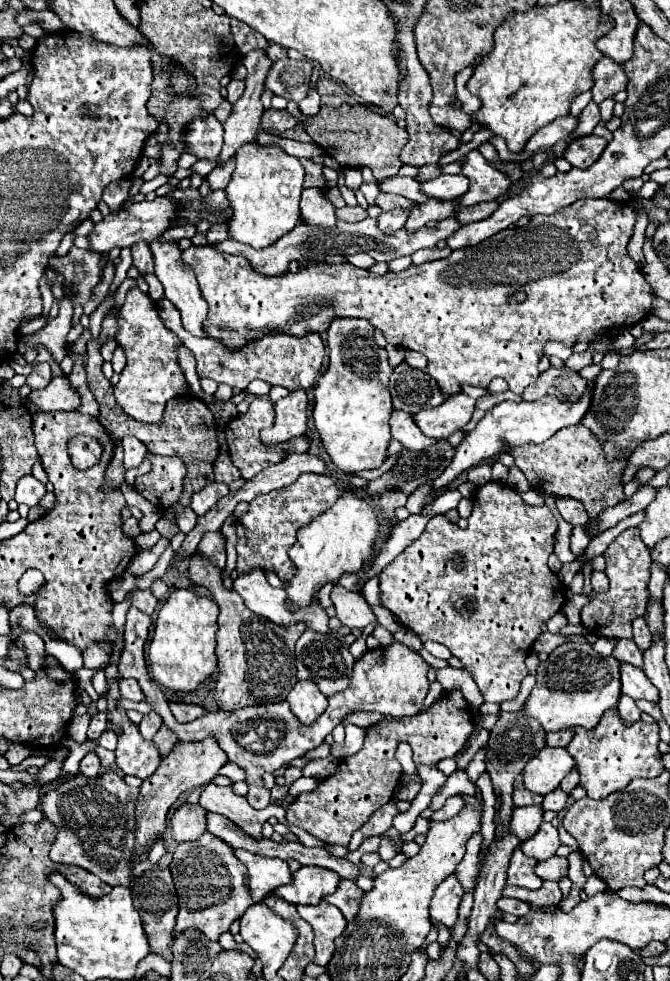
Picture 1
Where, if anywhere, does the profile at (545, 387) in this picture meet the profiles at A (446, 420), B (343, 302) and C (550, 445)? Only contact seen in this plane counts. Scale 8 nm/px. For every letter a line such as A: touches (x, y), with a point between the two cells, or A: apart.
A: apart
B: touches (530, 384)
C: apart

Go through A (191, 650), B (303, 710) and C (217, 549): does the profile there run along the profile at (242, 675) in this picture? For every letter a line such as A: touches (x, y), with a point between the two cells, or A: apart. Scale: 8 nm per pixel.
A: touches (216, 632)
B: touches (290, 689)
C: touches (208, 560)

